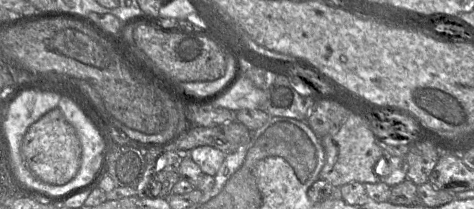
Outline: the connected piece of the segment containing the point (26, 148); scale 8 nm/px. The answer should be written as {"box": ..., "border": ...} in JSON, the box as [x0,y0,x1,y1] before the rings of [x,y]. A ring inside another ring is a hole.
{"box":[21,107,81,185],"border":[[[58,107],[33,123],[21,144],[21,155],[27,168],[37,179],[51,185],[64,185],[76,176],[81,165],[81,154],[81,144],[76,131]]]}

